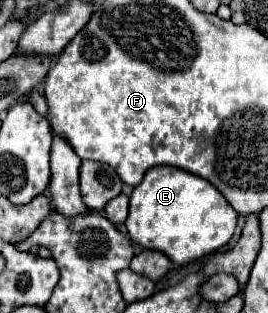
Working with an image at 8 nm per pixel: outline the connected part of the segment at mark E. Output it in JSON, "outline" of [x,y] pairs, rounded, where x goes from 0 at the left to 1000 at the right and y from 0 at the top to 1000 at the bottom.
{"outline":[[[586,527],[496,604],[466,719],[489,770],[631,815],[660,847],[690,847],[847,783],[869,757],[884,693],[884,674],[780,578],[668,534]]]}

